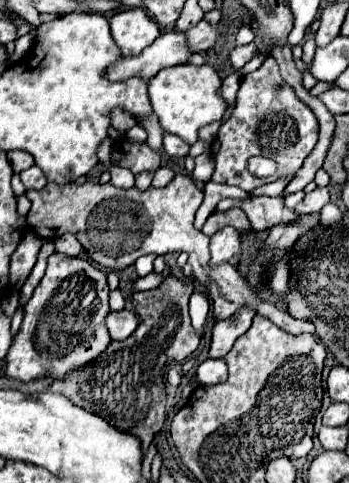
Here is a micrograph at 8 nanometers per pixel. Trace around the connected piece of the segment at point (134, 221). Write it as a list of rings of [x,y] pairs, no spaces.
[[[175,175],[175,179],[163,187],[149,187],[141,191],[137,187],[119,189],[111,183],[93,183],[87,181],[83,185],[69,183],[65,187],[47,183],[39,191],[27,191],[27,199],[31,201],[31,211],[27,213],[27,225],[43,239],[55,239],[63,233],[73,233],[87,255],[101,267],[107,269],[125,269],[133,265],[141,255],[157,253],[165,255],[171,251],[185,251],[189,255],[189,263],[193,267],[195,281],[207,289],[211,297],[213,315],[217,319],[229,319],[241,305],[253,305],[257,315],[265,315],[279,329],[287,333],[315,333],[315,327],[309,321],[293,319],[285,309],[271,301],[263,301],[249,289],[249,285],[241,279],[239,271],[233,265],[221,265],[211,269],[209,263],[209,237],[195,229],[195,213],[203,203],[203,191],[191,181],[187,175]]]

